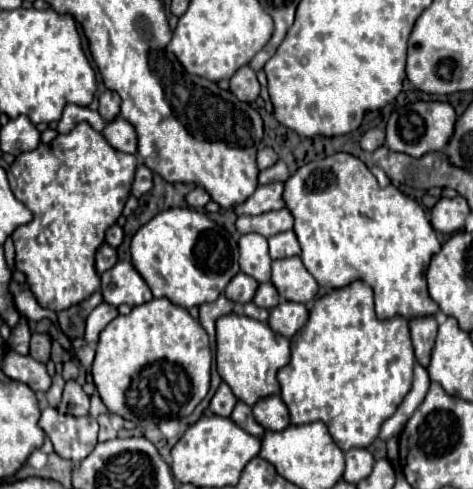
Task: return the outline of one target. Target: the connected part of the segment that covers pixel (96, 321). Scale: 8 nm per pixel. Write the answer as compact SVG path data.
M102 302L100 306L96 306L92 310L92 314L88 316L86 320L86 334L84 334L84 340L88 344L96 344L98 338L100 338L100 332L118 316L118 308L116 306L110 306L106 302Z

